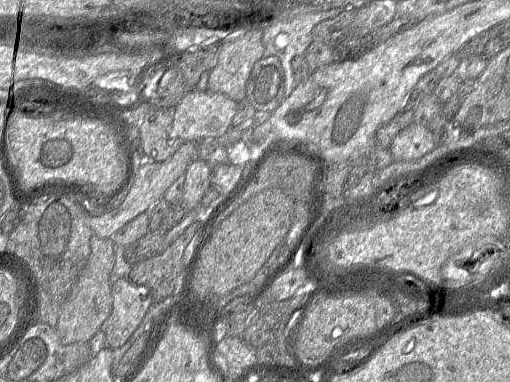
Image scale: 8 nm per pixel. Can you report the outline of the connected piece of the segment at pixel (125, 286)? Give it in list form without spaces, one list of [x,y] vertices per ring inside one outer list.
[[[121,278],[111,285],[112,312],[101,327],[106,346],[117,349],[124,345],[141,324],[153,305],[151,290]]]

